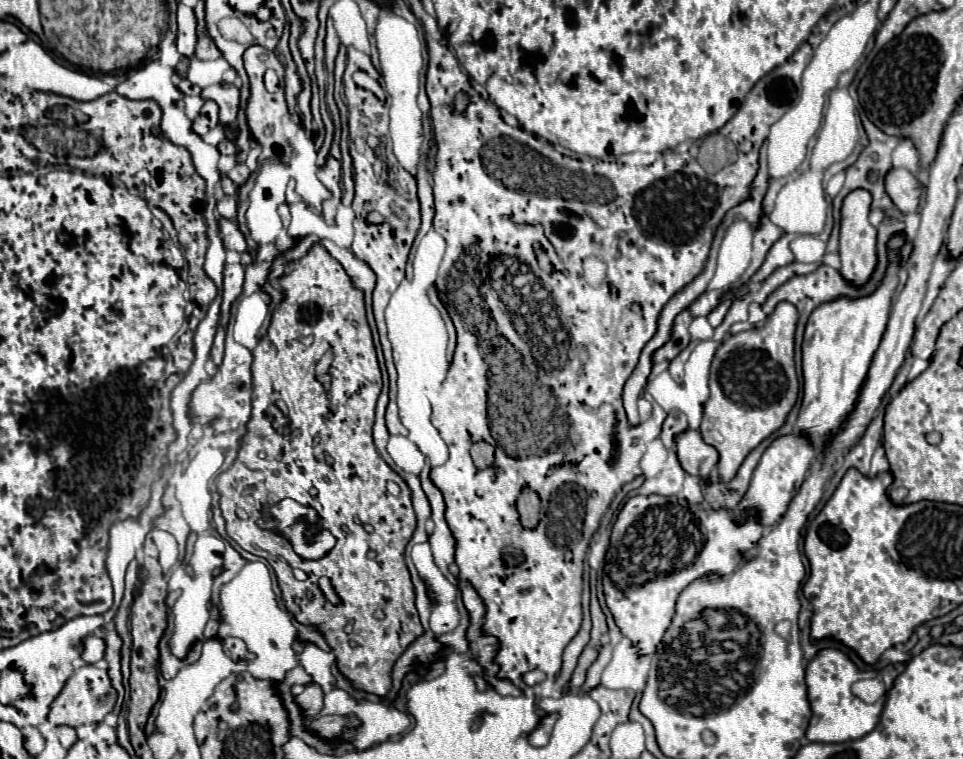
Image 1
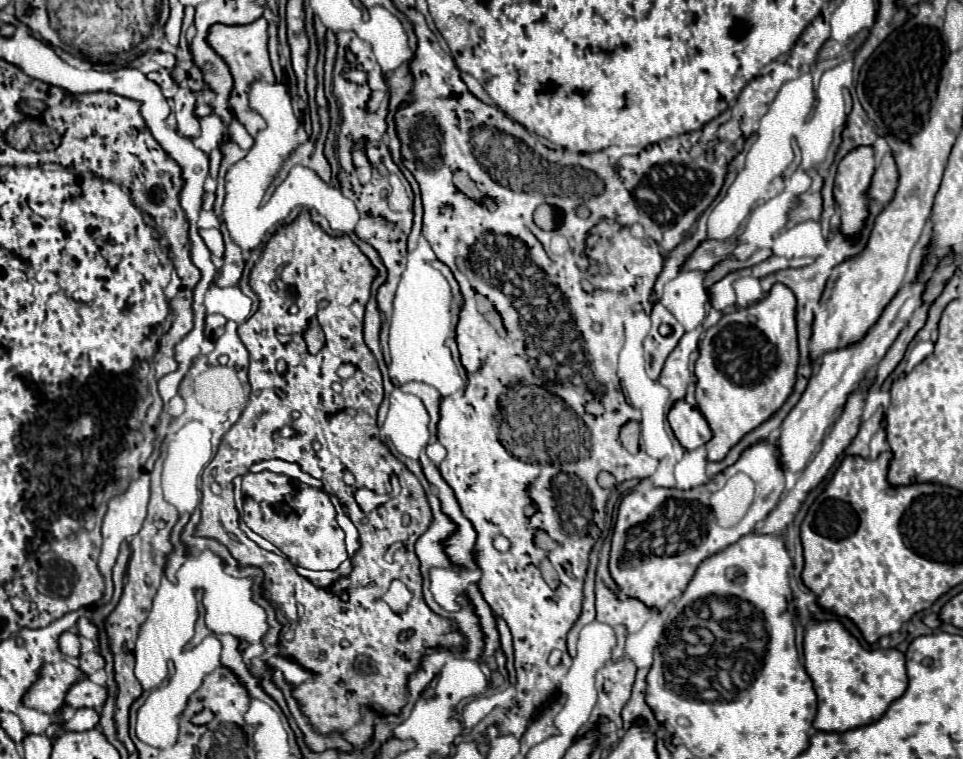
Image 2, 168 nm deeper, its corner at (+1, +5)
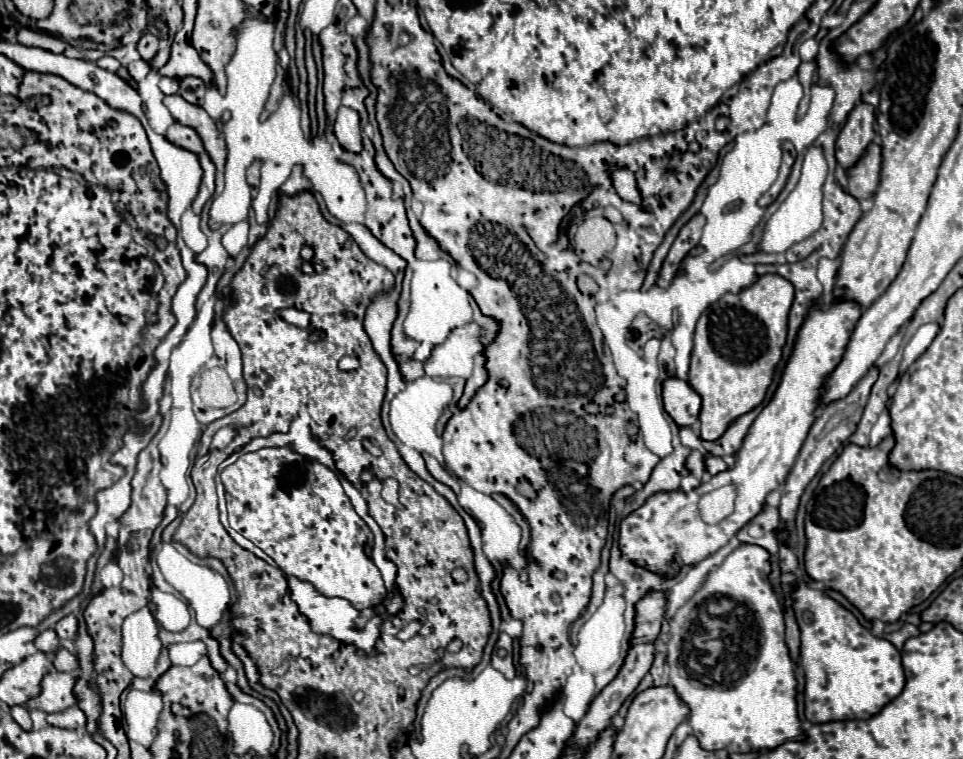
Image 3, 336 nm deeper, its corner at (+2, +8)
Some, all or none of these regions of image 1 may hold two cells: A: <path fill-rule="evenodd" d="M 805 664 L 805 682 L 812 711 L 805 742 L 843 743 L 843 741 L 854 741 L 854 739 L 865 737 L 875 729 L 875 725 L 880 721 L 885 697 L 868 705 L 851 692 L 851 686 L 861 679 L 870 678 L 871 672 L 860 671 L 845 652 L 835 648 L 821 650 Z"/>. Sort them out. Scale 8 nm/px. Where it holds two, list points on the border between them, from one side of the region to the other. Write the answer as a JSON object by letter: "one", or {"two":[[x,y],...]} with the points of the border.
{"A":"one"}

